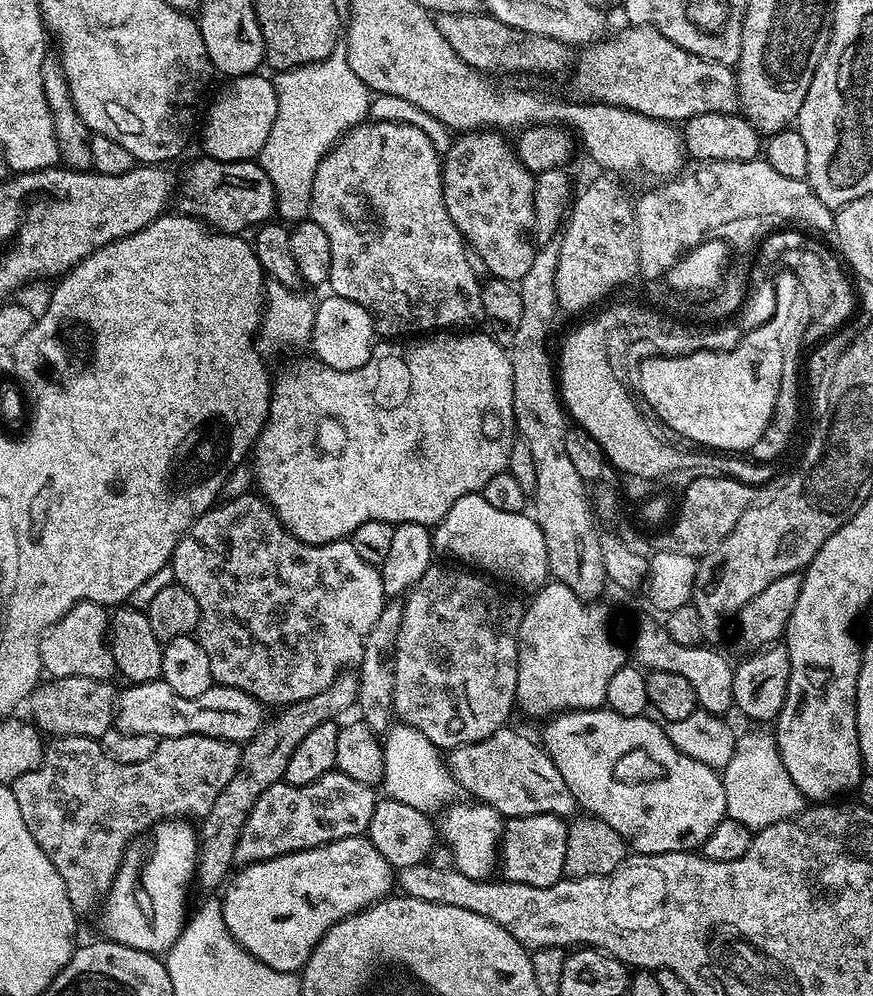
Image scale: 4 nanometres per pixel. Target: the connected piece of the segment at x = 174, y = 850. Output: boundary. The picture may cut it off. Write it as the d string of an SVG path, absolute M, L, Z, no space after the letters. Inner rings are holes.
M165 818L155 825L156 845L152 848L152 860L144 864L140 872L140 884L148 895L152 907L152 921L149 924L136 924L140 920L140 908L136 904L124 904L124 891L136 880L136 864L132 858L120 863L120 871L112 883L112 891L106 897L103 935L116 944L125 944L134 950L153 954L167 953L186 923L184 914L184 887L193 883L196 875L196 854L198 851L198 832L191 828L184 818ZM132 923L132 924L128 924Z

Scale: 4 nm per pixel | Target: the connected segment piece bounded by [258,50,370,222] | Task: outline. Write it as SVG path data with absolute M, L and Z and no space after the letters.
M344 50L334 51L316 64L303 64L301 68L277 71L274 83L278 98L278 118L274 118L274 126L270 126L270 138L266 138L266 146L262 146L258 163L270 178L272 189L276 191L276 212L279 219L284 222L299 222L309 215L308 200L312 197L314 174L318 170L320 159L340 141L340 137L349 128L365 121L369 115L370 93L362 78L358 78L358 74L350 70L348 53Z

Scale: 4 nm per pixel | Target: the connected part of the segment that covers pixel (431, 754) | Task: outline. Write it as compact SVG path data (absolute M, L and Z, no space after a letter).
M403 722L393 723L383 739L384 779L387 799L406 802L429 814L436 814L457 799L458 785L448 769L441 749L418 730L410 730L410 725Z

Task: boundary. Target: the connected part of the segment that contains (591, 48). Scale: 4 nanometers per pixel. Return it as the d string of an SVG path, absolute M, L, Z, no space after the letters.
M649 24L624 26L613 40L608 39L587 45L584 57L576 64L576 92L581 101L616 104L669 122L683 122L694 114L735 113L739 109L736 74L729 65L682 50Z

